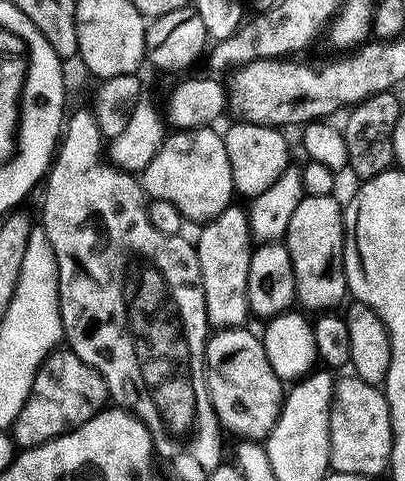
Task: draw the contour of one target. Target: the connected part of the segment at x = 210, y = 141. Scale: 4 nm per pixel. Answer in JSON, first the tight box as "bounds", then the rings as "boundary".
{"bounds":[141,126,236,222],"boundary":[[[211,126],[201,128],[188,128],[186,130],[175,130],[163,141],[161,150],[153,154],[153,162],[145,166],[141,173],[141,183],[143,191],[147,193],[151,200],[164,200],[173,202],[181,214],[188,221],[199,220],[206,222],[214,218],[226,208],[232,207],[231,196],[236,195],[233,174],[229,166],[229,154],[225,154],[225,142],[222,135]]]}

